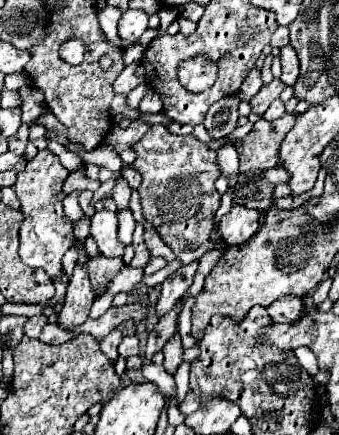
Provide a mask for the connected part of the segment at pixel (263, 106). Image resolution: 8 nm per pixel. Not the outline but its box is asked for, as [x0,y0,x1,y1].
[249,80,285,116]

